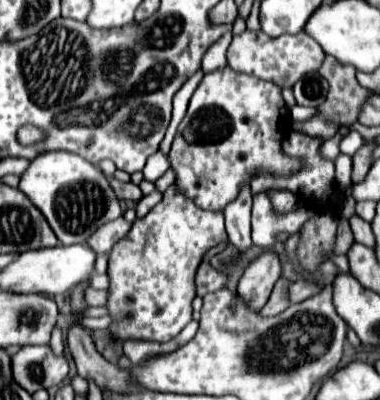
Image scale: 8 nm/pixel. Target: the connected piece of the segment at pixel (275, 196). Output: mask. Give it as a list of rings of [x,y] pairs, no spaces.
[[[270,191],[270,199],[274,207],[278,207],[280,211],[290,211],[300,207],[298,199],[294,199],[294,195],[286,195],[286,191]]]

